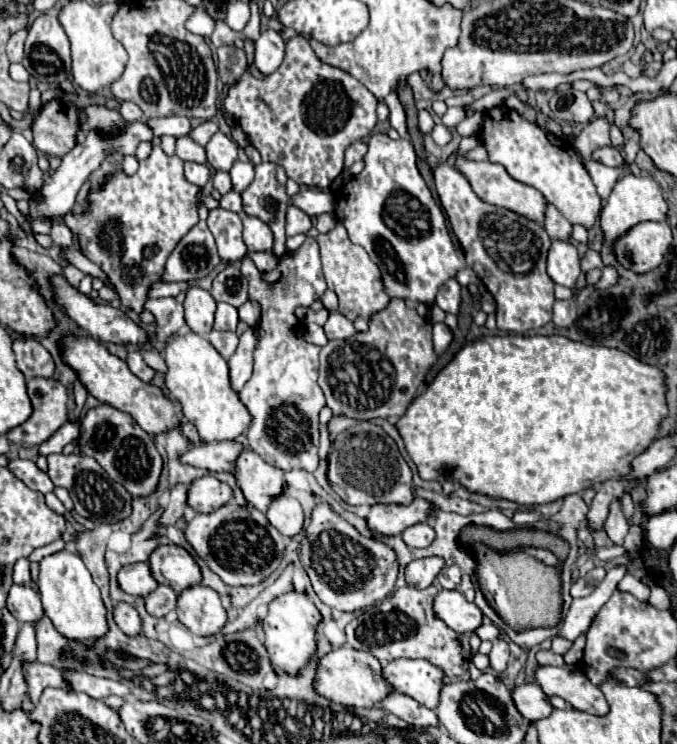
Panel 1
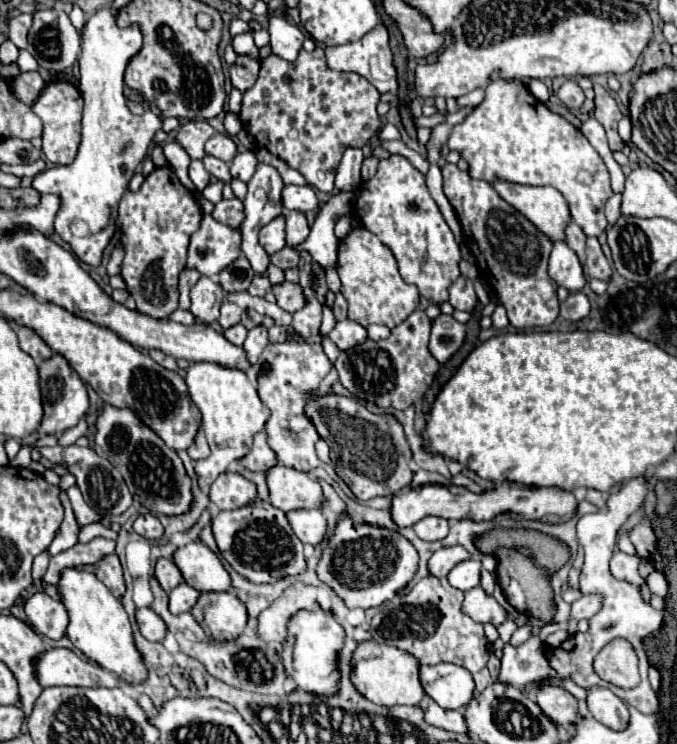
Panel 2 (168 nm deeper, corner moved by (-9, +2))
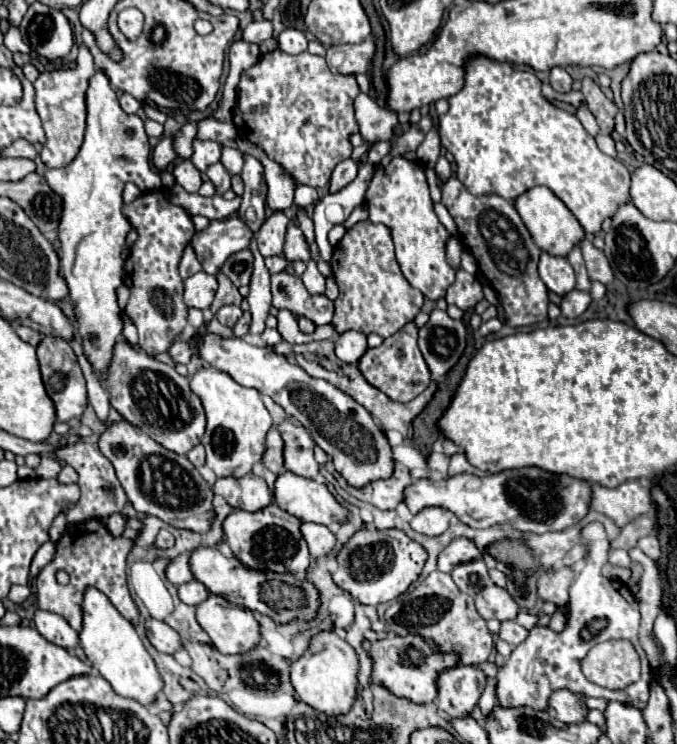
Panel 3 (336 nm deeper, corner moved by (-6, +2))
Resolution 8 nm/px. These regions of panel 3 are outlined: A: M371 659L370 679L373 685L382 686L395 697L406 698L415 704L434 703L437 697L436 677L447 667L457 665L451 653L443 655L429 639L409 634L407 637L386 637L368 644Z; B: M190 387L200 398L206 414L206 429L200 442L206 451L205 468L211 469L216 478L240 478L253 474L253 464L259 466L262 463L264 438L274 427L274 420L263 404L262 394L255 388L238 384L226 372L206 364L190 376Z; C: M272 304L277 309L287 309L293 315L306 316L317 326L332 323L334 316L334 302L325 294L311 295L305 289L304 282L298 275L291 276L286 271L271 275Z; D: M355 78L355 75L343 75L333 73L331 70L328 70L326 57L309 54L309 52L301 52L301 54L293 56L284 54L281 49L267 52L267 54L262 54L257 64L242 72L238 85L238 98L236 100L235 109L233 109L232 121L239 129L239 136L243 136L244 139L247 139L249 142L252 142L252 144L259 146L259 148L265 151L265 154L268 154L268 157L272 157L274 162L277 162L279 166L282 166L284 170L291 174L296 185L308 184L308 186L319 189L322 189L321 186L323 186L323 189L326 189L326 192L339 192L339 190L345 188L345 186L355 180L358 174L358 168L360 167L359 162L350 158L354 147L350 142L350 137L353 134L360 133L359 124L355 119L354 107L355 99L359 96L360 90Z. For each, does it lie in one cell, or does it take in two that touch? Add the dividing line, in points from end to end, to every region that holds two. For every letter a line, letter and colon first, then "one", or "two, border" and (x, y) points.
A: one
B: one
C: one
D: two, border (349, 158), (341, 159), (334, 166), (326, 188)

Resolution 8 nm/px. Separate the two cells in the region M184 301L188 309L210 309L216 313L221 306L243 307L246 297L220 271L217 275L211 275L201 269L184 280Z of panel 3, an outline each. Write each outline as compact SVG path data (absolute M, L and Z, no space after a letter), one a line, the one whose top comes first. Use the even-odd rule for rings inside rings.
M201 269L197 274L184 280L184 301L188 309L202 311L210 309L218 288L216 275L207 274Z
M220 271L216 275L218 280L218 288L215 293L215 298L211 304L210 310L216 313L221 306L234 305L243 307L246 297L239 293L239 290L232 285L231 281L227 279Z

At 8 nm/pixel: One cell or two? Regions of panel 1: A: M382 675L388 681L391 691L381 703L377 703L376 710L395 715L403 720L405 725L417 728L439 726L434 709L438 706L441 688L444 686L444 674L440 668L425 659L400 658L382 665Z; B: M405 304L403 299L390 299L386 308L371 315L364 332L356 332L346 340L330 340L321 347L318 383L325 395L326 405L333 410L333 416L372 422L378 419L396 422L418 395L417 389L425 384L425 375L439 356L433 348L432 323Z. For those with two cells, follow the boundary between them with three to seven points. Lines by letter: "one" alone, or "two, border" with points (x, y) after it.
A: two, border (391, 690), (393, 688), (396, 689), (426, 707), (433, 709)
B: one

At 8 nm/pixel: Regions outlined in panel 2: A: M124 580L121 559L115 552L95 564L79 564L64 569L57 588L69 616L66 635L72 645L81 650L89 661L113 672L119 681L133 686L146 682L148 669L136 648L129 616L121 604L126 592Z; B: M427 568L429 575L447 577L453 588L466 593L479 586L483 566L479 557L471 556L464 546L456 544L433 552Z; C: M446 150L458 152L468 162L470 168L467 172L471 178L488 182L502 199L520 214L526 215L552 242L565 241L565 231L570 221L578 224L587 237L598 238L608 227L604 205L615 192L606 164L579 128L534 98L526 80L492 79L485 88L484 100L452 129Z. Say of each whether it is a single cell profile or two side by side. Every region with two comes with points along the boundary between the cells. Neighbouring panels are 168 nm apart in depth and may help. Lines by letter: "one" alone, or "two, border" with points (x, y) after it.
A: two, border (74, 568), (84, 569), (93, 573), (120, 599)
B: two, border (471, 557), (460, 561), (447, 576)
C: two, border (491, 185), (498, 179), (527, 185), (551, 185), (563, 195), (568, 203), (573, 220)

